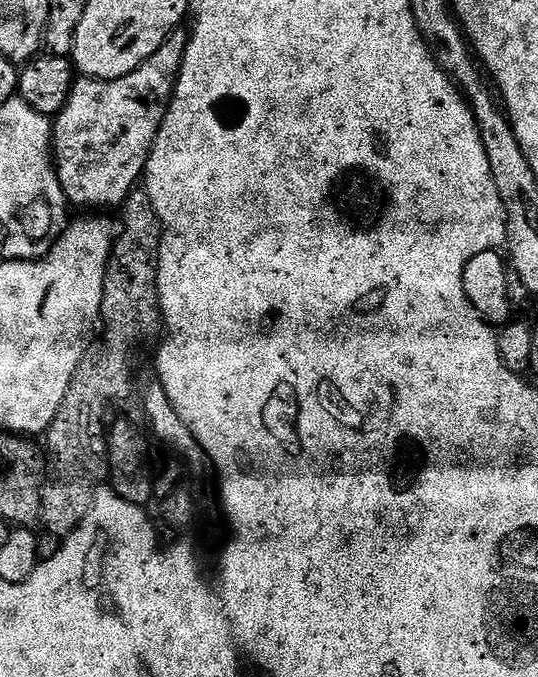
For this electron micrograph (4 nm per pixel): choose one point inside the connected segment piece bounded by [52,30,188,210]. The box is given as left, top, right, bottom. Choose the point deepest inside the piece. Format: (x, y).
(101, 138)

